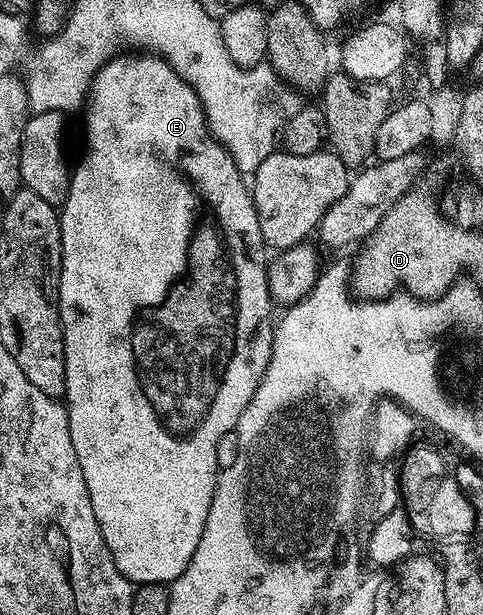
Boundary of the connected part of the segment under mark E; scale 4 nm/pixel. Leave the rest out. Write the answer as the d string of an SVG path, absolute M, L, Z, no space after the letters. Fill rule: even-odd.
M128 51L113 57L92 78L83 113L84 154L71 170L68 193L58 209L58 300L66 359L63 400L70 419L70 443L74 443L78 467L82 467L86 491L90 491L90 503L94 503L94 515L100 524L102 539L106 539L106 547L110 547L110 555L118 571L136 585L171 583L186 571L194 555L194 547L198 547L198 539L202 539L202 527L206 527L206 515L210 515L210 503L214 499L218 466L221 464L220 440L235 430L242 411L246 411L250 399L254 399L254 391L270 363L274 328L274 302L272 292L268 290L270 257L267 257L262 227L258 227L258 215L245 174L238 171L226 147L210 136L198 95L176 74L170 63L143 51Z

